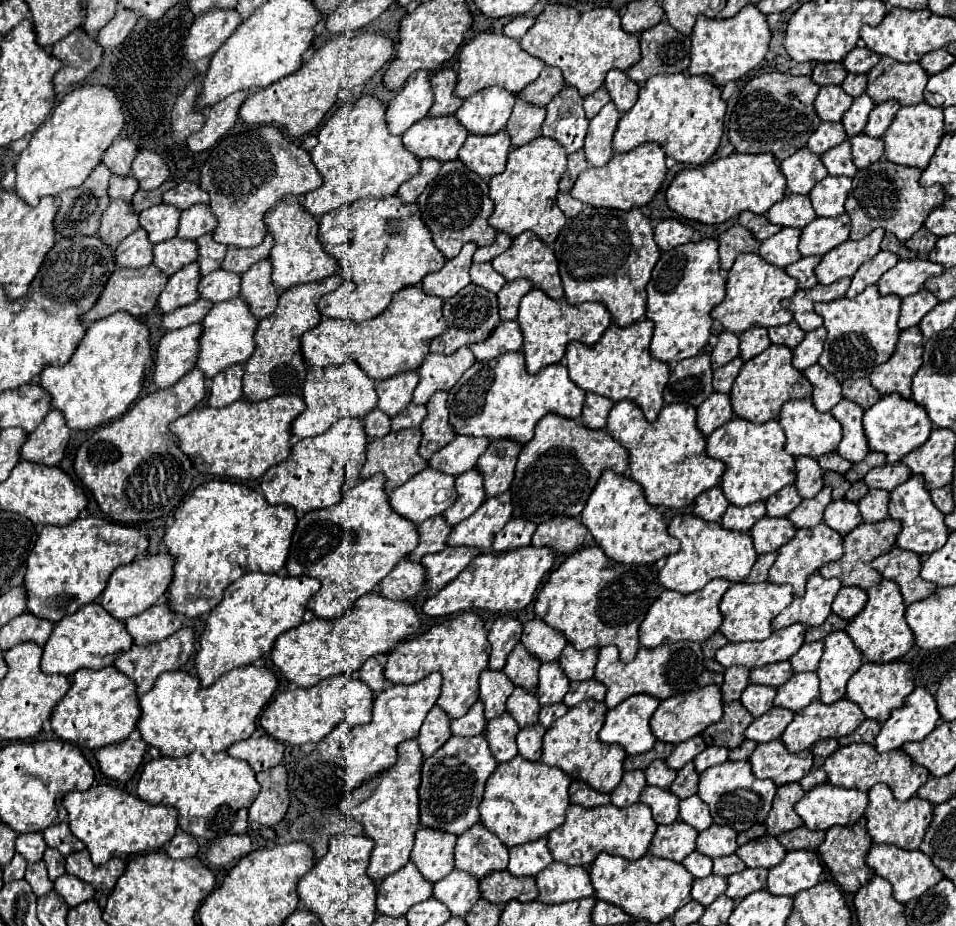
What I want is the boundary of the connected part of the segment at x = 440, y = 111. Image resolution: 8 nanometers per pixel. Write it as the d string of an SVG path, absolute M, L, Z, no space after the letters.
M443 68L433 74L431 78L435 100L429 110L429 116L445 116L455 114L455 110L463 104L463 98L455 96L457 86L457 72L453 68Z

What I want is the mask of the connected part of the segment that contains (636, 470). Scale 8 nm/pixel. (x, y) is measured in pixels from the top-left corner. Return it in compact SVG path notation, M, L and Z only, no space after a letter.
M621 400L611 408L611 414L607 418L607 432L629 450L631 478L643 486L643 490L647 492L647 500L653 502L653 506L683 508L691 504L701 492L719 484L725 472L725 462L713 460L707 454L707 440L697 426L697 408L691 404L685 402L667 404L655 422L647 422L639 406L635 406L631 400Z

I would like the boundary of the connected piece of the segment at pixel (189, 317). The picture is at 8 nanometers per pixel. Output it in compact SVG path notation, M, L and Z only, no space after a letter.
M199 298L193 304L187 304L183 308L177 308L173 312L165 314L163 316L163 326L167 330L173 330L173 328L183 328L183 326L189 326L189 324L201 322L211 308L213 308L213 302L209 302L207 298Z

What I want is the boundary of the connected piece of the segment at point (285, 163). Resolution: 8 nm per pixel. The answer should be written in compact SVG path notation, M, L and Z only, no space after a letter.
M273 124L253 126L247 132L223 138L203 164L199 182L199 186L209 192L209 206L219 220L213 238L221 244L239 248L259 246L267 234L263 216L283 194L303 196L321 188L321 184L323 178L311 154Z

